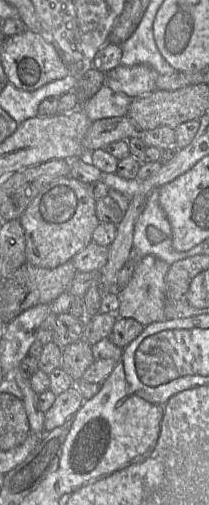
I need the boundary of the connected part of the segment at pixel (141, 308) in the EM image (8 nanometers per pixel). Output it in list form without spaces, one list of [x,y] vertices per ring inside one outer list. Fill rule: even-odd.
[[[148,255],[135,264],[129,283],[117,289],[120,318],[133,318],[143,326],[165,320],[165,279],[170,265]]]

